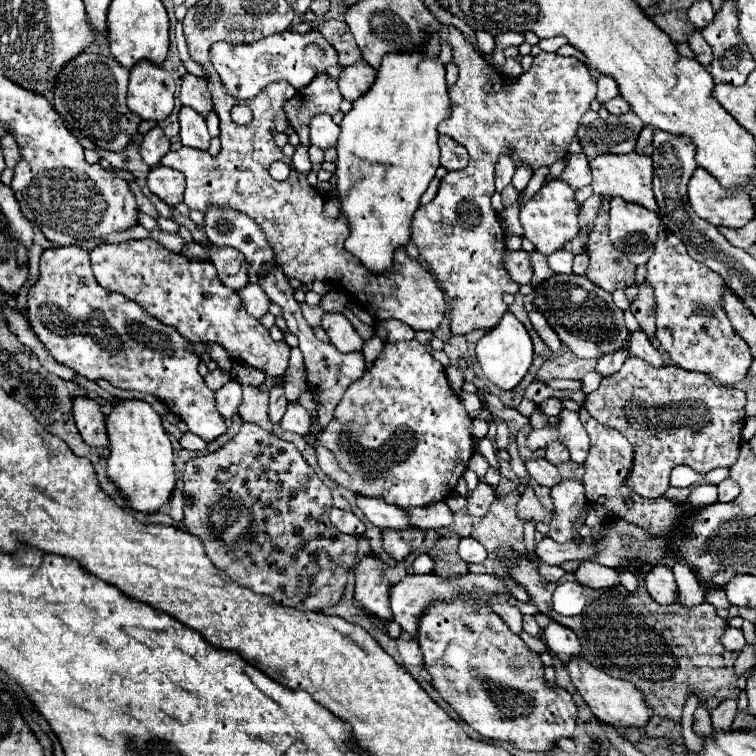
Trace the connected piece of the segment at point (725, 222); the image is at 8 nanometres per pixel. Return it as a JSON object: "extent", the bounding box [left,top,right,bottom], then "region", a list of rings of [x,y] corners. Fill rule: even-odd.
{"extent":[689,168,755,228],"region":[[[697,168],[689,180],[691,208],[705,222],[715,226],[741,228],[755,216],[755,206],[747,192],[727,192],[703,168]]]}

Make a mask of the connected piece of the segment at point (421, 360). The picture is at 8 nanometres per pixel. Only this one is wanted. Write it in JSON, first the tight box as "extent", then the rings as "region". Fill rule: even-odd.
{"extent":[317,340,475,510],"region":[[[417,340],[385,344],[373,366],[345,390],[333,420],[319,432],[317,446],[329,452],[317,454],[317,464],[333,482],[359,496],[381,498],[403,510],[443,502],[451,496],[475,454],[473,420],[449,386],[443,366]]]}

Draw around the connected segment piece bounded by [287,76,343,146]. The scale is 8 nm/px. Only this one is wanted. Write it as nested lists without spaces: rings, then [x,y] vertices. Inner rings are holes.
[[[317,76],[303,92],[287,102],[287,118],[295,132],[301,136],[301,146],[309,146],[309,122],[317,114],[335,114],[343,96],[337,82],[329,76]]]

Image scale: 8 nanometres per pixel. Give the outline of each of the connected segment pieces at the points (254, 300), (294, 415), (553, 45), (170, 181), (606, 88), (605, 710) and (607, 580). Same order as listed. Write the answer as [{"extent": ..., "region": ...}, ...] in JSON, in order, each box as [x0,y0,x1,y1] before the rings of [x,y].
[{"extent":[237,284,269,318],"region":[[[245,284],[245,288],[237,290],[237,294],[239,294],[239,298],[241,298],[241,302],[243,302],[245,310],[247,310],[247,314],[251,314],[253,318],[261,318],[267,312],[269,298],[265,296],[265,292],[259,286]]]},{"extent":[281,402,311,436],"region":[[[289,402],[287,412],[281,418],[281,428],[303,436],[309,432],[309,426],[311,426],[311,414],[299,402]]]},{"extent":[539,36,567,52],"region":[[[557,36],[557,38],[551,38],[551,40],[541,40],[539,48],[545,50],[545,52],[557,52],[565,44],[567,44],[567,40],[563,36]]]},{"extent":[147,166,185,206],"region":[[[165,166],[151,168],[147,176],[149,190],[157,194],[163,202],[167,202],[169,206],[177,206],[179,202],[183,202],[183,184],[185,184],[183,172],[165,168]]]},{"extent":[597,76,619,104],"region":[[[601,76],[599,82],[597,82],[597,102],[599,104],[605,104],[609,100],[613,100],[615,96],[619,96],[619,90],[617,90],[617,84],[615,80],[611,80],[611,76]]]},{"extent":[565,656,651,726],"region":[[[573,656],[565,664],[565,668],[567,668],[571,682],[575,684],[577,692],[581,694],[581,698],[587,702],[591,712],[601,722],[609,722],[613,726],[645,726],[647,724],[651,710],[643,704],[643,694],[631,682],[611,678],[607,672],[603,672],[601,668],[585,662],[581,656]]]},{"extent":[573,560,619,588],"region":[[[583,560],[573,574],[575,574],[575,578],[577,578],[579,584],[591,586],[591,588],[611,588],[611,586],[619,584],[617,570],[601,566],[597,562]]]}]

